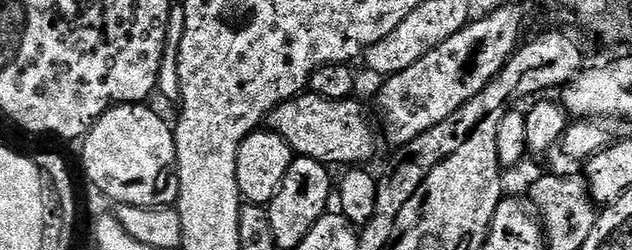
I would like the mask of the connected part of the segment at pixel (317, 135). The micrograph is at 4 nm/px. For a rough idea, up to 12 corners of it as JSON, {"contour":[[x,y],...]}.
{"contour":[[312,91],[266,121],[296,156],[364,166],[374,120],[356,98]]}

